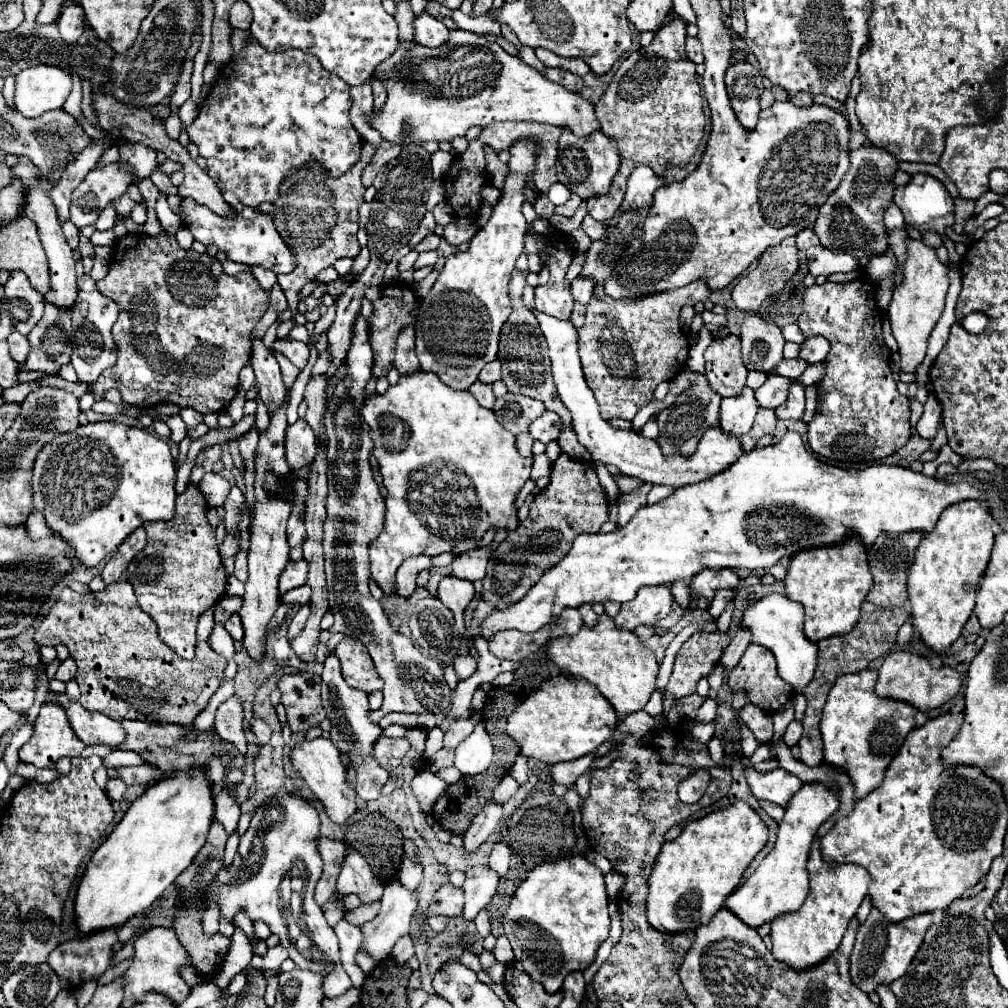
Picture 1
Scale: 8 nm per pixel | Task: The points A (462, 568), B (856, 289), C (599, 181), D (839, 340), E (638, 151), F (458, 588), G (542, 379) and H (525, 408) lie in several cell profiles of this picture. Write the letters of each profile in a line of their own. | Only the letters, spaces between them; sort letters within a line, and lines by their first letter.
A
B D
C
E
F
G
H

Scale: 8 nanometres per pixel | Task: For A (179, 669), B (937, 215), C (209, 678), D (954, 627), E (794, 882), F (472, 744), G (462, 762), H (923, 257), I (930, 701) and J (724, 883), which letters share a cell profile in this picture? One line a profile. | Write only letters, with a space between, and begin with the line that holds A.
A C
B
D
E
F G
H
I
J

